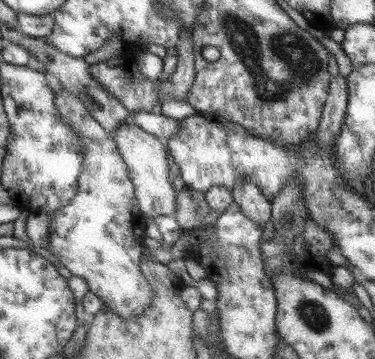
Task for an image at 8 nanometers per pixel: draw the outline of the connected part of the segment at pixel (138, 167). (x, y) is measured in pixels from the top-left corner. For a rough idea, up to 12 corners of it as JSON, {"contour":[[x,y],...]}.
{"contour":[[129,119],[110,134],[143,217],[175,216],[167,140]]}

